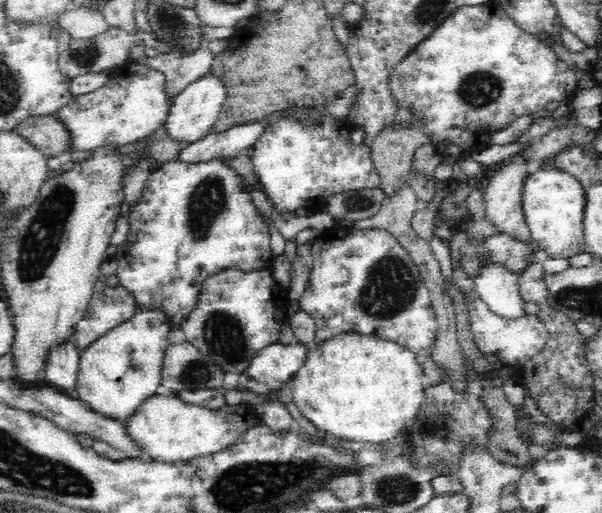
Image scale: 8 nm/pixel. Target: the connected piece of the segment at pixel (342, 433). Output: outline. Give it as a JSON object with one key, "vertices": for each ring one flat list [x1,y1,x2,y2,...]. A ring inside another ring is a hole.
{"vertices":[[343,331,343,333,338,333,324,339,323,342,310,345,307,360,287,381,285,381,284,390,291,395,292,400,301,414,310,420,317,430,329,433,333,435,335,439,341,441,380,442,393,435,397,435,401,427,411,424,415,419,417,408,424,396,423,381,421,380,422,373,422,366,417,362,415,353,411,353,411,351,402,344,392,339,381,339,378,335]]}

